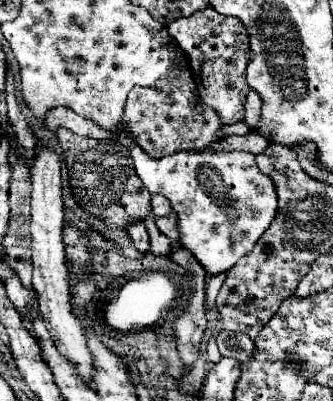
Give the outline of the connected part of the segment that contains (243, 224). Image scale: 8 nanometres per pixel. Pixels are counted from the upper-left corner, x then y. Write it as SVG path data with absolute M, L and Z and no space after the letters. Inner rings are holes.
M134 145L130 157L144 187L170 201L178 217L180 247L190 251L208 275L226 273L240 257L248 255L276 215L276 187L270 177L260 173L252 153L178 151L162 159L152 159ZM254 187L270 187L270 191L254 191Z

